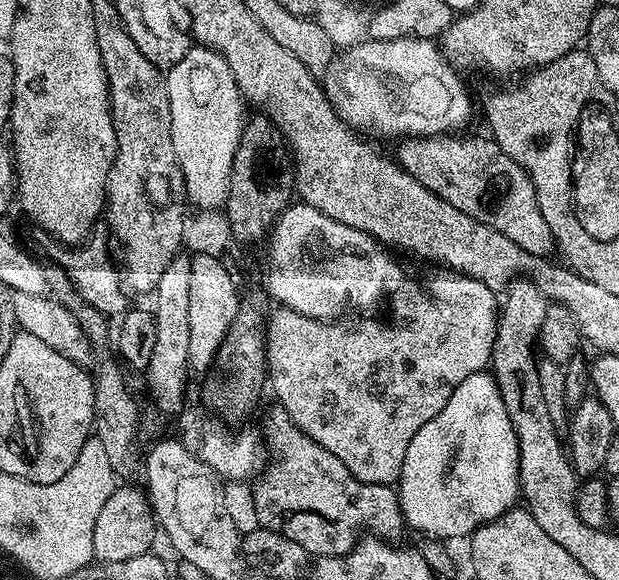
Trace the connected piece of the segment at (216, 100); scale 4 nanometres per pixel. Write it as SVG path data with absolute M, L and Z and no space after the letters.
M194 45L188 53L184 53L184 57L180 57L175 67L165 72L164 78L168 89L168 109L172 109L172 149L176 153L178 168L182 171L185 198L189 202L191 199L196 205L195 208L204 211L225 208L232 177L232 161L236 157L244 126L244 100L232 77L232 69L228 69L228 61L224 61L219 51Z

